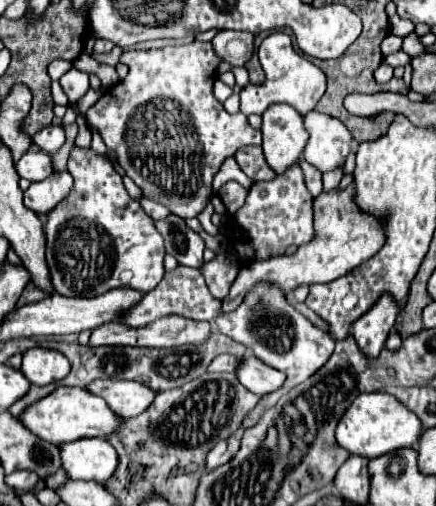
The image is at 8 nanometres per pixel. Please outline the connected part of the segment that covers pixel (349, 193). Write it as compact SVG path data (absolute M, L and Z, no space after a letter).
M353 182L345 190L333 188L329 192L321 192L313 204L315 238L305 246L299 246L293 256L277 256L243 266L231 286L229 296L223 300L223 312L237 308L247 290L259 280L269 280L283 292L291 292L299 284L325 284L337 280L339 276L351 272L355 266L377 254L385 242L385 218L375 218L373 214L365 214L361 208L357 208L357 204L353 202L353 192Z

